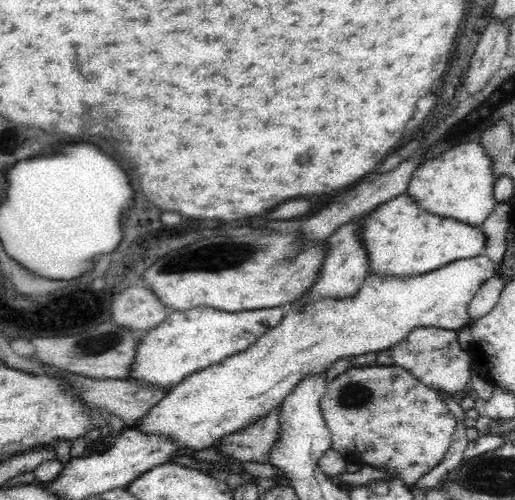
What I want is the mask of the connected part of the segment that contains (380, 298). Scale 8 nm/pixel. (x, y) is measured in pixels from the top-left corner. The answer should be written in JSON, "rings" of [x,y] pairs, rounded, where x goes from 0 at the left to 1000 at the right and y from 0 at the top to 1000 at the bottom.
{"rings":[[[936,498],[922,514],[878,522],[858,538],[794,560],[713,554],[701,582],[689,594],[666,602],[631,598],[600,606],[592,618],[559,614],[550,642],[520,660],[511,674],[503,674],[495,690],[394,742],[371,748],[289,816],[282,834],[262,844],[254,856],[285,874],[322,874],[351,898],[386,902],[412,894],[435,870],[466,860],[499,838],[511,838],[511,830],[518,830],[526,818],[548,806],[581,758],[635,742],[643,724],[654,716],[680,710],[693,714],[717,702],[751,702],[761,690],[790,674],[802,656],[847,654],[887,664],[897,654],[911,652],[917,644],[911,632],[911,606],[926,590],[934,570],[953,558],[963,544],[965,532]]]}

